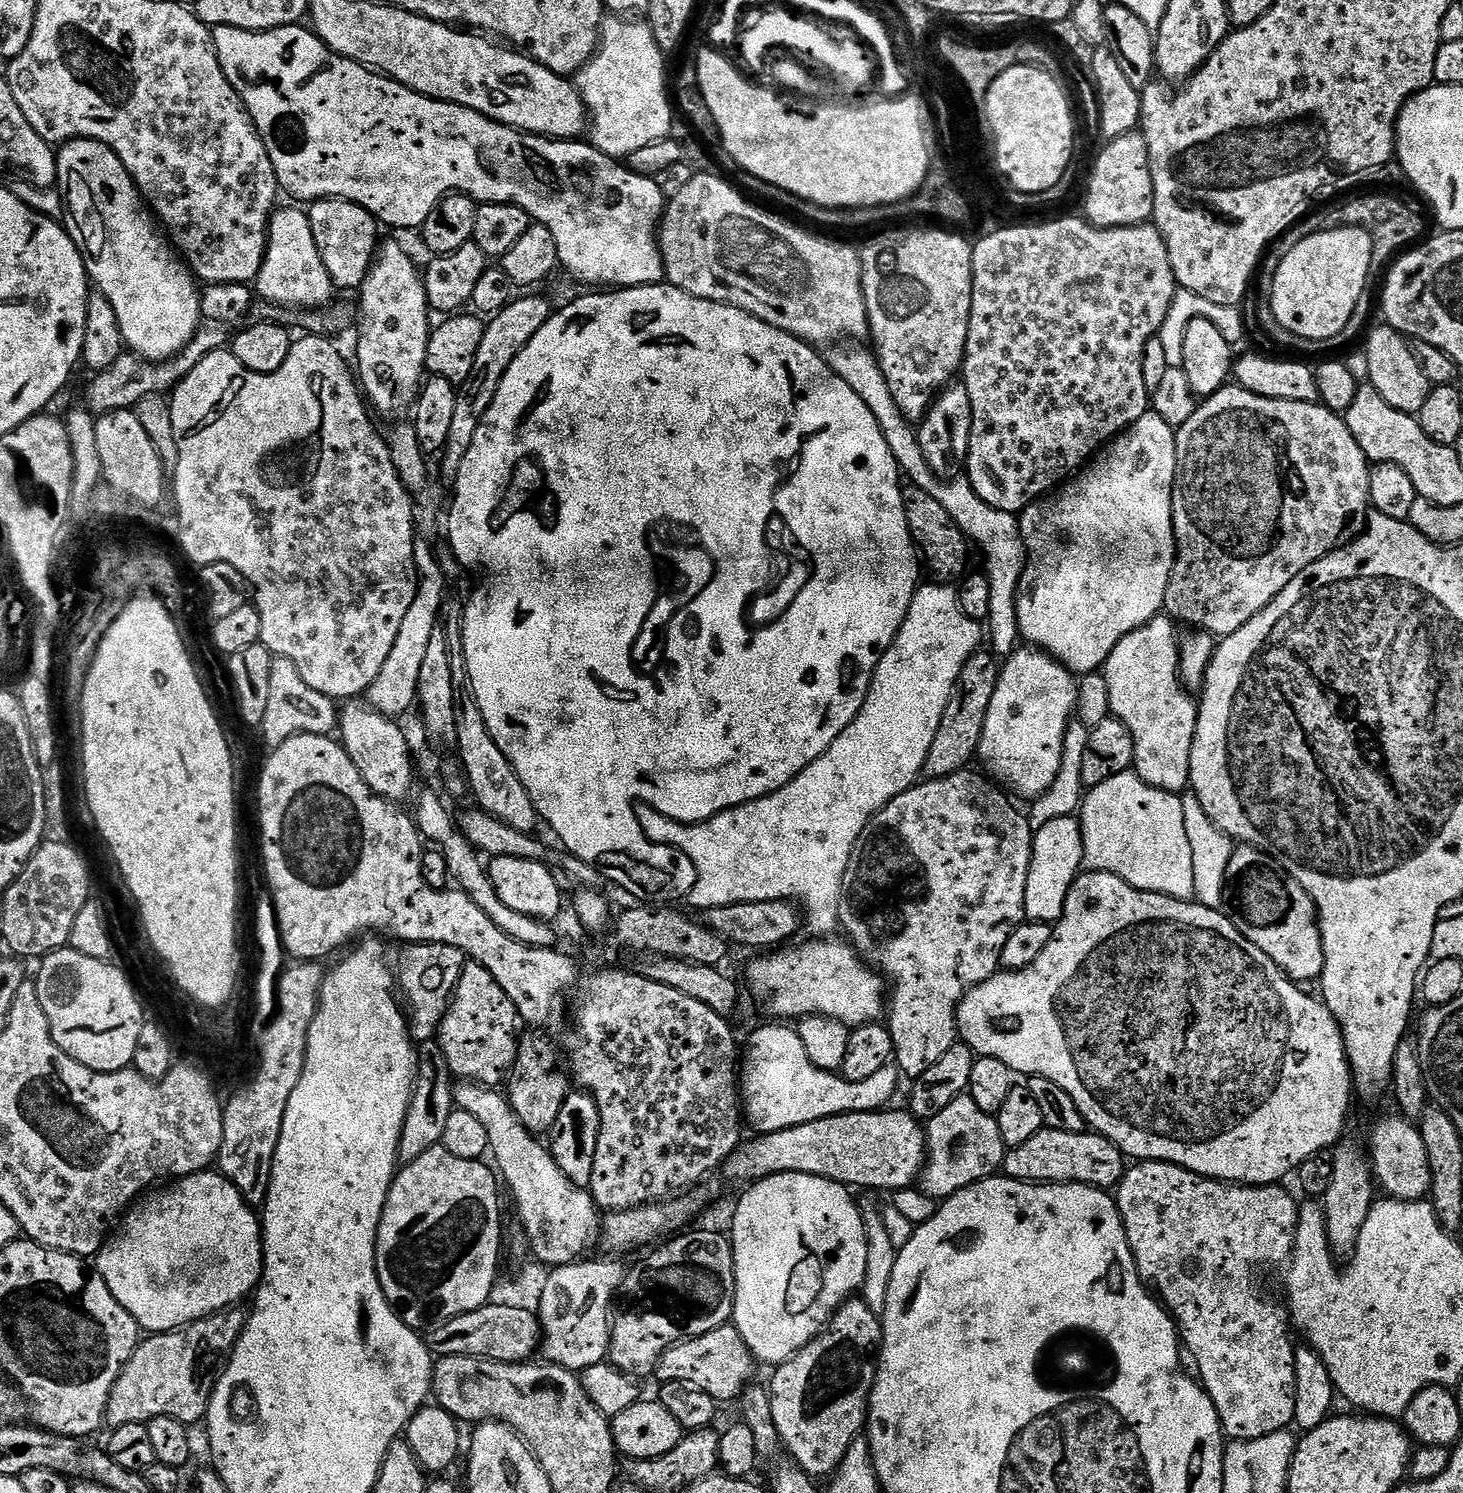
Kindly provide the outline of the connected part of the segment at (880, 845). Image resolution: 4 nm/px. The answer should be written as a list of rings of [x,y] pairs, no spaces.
[[[965,770],[955,776],[925,779],[894,798],[866,826],[866,830],[858,838],[854,850],[850,854],[850,862],[846,866],[846,874],[840,891],[840,922],[853,948],[875,968],[881,976],[896,983],[896,993],[891,993],[890,1003],[886,1008],[886,1027],[893,1040],[894,1063],[905,1077],[917,1078],[931,1070],[940,1058],[958,1042],[956,1011],[960,1008],[964,996],[976,985],[986,982],[996,975],[1000,968],[1002,950],[1010,939],[1010,934],[1018,925],[1025,923],[1024,903],[1026,902],[1026,878],[1030,874],[1030,858],[1032,857],[1032,833],[1034,831],[1029,817],[1024,816],[1011,804],[1007,791],[1001,790],[987,775],[979,771]]]

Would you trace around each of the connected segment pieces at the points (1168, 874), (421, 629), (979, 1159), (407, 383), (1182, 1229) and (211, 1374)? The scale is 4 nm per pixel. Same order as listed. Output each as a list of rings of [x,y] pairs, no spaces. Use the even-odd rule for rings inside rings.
[[[1129,770],[1122,774],[1114,774],[1114,778],[1106,778],[1106,782],[1102,782],[1098,786],[1087,789],[1086,795],[1083,797],[1082,803],[1078,809],[1078,819],[1082,826],[1084,868],[1087,869],[1087,871],[1114,874],[1118,878],[1122,878],[1122,882],[1126,882],[1130,886],[1137,888],[1139,892],[1153,892],[1154,894],[1169,896],[1175,900],[1191,901],[1193,899],[1194,853],[1190,850],[1190,841],[1186,839],[1186,822],[1182,818],[1182,799],[1177,793],[1158,790],[1154,786],[1142,782],[1142,778],[1134,770]]]
[[[424,538],[417,539],[414,546],[415,568],[417,574],[416,593],[410,602],[410,610],[406,610],[406,618],[398,629],[398,642],[394,642],[394,650],[390,650],[390,658],[386,658],[386,666],[382,666],[382,674],[374,678],[374,682],[366,693],[368,703],[374,710],[391,718],[400,718],[408,707],[415,705],[418,700],[420,683],[418,674],[422,674],[422,662],[426,659],[426,650],[430,646],[430,634],[438,626],[442,609],[445,607],[444,580],[446,574],[440,568],[437,553],[432,553],[432,544]]]
[[[969,1095],[954,1099],[926,1126],[928,1154],[921,1177],[921,1189],[935,1200],[945,1200],[960,1189],[987,1180],[1002,1167],[1007,1149],[995,1117],[984,1110]]]
[[[388,240],[376,249],[376,258],[372,269],[360,283],[360,337],[356,340],[356,364],[358,383],[373,409],[377,408],[384,416],[396,416],[399,412],[407,413],[410,406],[415,405],[420,395],[420,385],[426,376],[426,346],[430,323],[430,309],[421,269],[404,253],[404,248],[396,240]]]
[[[1145,1160],[1136,1162],[1125,1171],[1114,1192],[1114,1199],[1120,1217],[1126,1230],[1126,1238],[1130,1242],[1130,1250],[1134,1254],[1134,1262],[1138,1266],[1138,1274],[1149,1289],[1154,1290],[1169,1316],[1176,1322],[1176,1327],[1182,1341],[1185,1353],[1192,1355],[1196,1363],[1195,1375],[1205,1390],[1210,1394],[1214,1406],[1218,1410],[1220,1424],[1224,1428],[1224,1435],[1229,1441],[1253,1440],[1262,1438],[1266,1434],[1285,1431],[1295,1421],[1294,1402],[1296,1401],[1296,1348],[1288,1337],[1290,1333],[1290,1317],[1283,1303],[1275,1304],[1270,1297],[1264,1296],[1264,1288],[1259,1284],[1260,1276],[1256,1272],[1263,1270],[1267,1264],[1287,1265],[1292,1258],[1292,1250],[1296,1246],[1296,1227],[1300,1217],[1301,1205],[1284,1189],[1284,1186],[1262,1184],[1259,1186],[1245,1186],[1230,1184],[1222,1180],[1208,1180],[1205,1176],[1194,1174],[1190,1170],[1180,1168],[1177,1164],[1167,1164],[1161,1160]]]
[[[233,1306],[196,1320],[187,1328],[141,1339],[118,1382],[114,1382],[108,1403],[107,1427],[115,1430],[128,1423],[147,1425],[149,1420],[159,1416],[173,1416],[189,1426],[195,1426],[199,1420],[201,1423],[207,1417],[217,1379],[224,1373],[234,1346],[244,1332],[246,1316],[240,1310]]]

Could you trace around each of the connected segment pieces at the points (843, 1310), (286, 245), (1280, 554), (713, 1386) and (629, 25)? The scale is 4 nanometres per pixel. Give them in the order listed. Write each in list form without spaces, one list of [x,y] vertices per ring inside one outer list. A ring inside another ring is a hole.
[[[853,1298],[843,1304],[839,1310],[832,1315],[832,1320],[826,1325],[823,1332],[816,1336],[813,1340],[803,1348],[801,1352],[797,1352],[795,1356],[791,1356],[788,1361],[779,1365],[775,1369],[776,1372],[772,1376],[772,1386],[770,1385],[770,1393],[773,1404],[774,1425],[777,1427],[780,1435],[781,1445],[786,1449],[787,1455],[800,1465],[800,1469],[807,1472],[809,1477],[824,1476],[831,1477],[836,1471],[836,1467],[844,1462],[846,1458],[846,1450],[852,1445],[852,1441],[857,1439],[865,1431],[868,1422],[868,1399],[872,1393],[872,1387],[876,1381],[876,1366],[880,1358],[880,1349],[884,1342],[884,1325],[881,1317],[874,1310],[870,1310],[866,1306],[863,1298]]]
[[[284,206],[277,207],[276,211],[272,213],[270,222],[268,223],[268,245],[264,251],[264,261],[262,266],[258,270],[254,281],[254,292],[261,301],[267,302],[269,304],[275,304],[281,308],[286,308],[289,310],[319,310],[322,308],[327,308],[333,303],[332,292],[334,293],[334,285],[330,274],[326,270],[326,266],[322,263],[322,258],[318,254],[318,242],[314,242],[314,230],[310,230],[310,218],[308,217],[307,211],[300,206],[292,206],[296,208],[284,208]]]
[[[1239,386],[1219,388],[1197,407],[1184,425],[1176,428],[1176,481],[1172,491],[1174,563],[1164,599],[1164,612],[1173,621],[1181,625],[1192,624],[1188,626],[1207,632],[1213,638],[1223,638],[1234,634],[1234,630],[1242,630],[1242,626],[1246,626],[1250,618],[1270,606],[1270,602],[1274,602],[1274,598],[1278,598],[1278,594],[1282,594],[1282,590],[1286,590],[1286,586],[1290,586],[1290,582],[1294,582],[1294,578],[1298,578],[1306,566],[1318,562],[1341,543],[1340,535],[1348,520],[1354,519],[1360,511],[1363,513],[1369,507],[1369,490],[1370,461],[1366,454],[1362,454],[1362,446],[1354,442],[1354,434],[1350,434],[1348,421],[1341,413],[1332,412],[1319,402],[1282,402],[1274,398],[1262,398]]]
[[[731,1323],[710,1330],[704,1336],[694,1336],[690,1340],[681,1340],[664,1351],[664,1357],[658,1362],[654,1376],[660,1382],[681,1380],[704,1391],[712,1400],[735,1401],[742,1391],[753,1383],[752,1364],[754,1357],[746,1342]]]
[[[616,14],[605,15],[600,24],[600,47],[592,55],[592,60],[574,77],[584,107],[590,117],[590,143],[592,147],[613,158],[626,158],[642,146],[650,146],[659,140],[669,139],[672,128],[674,104],[670,99],[670,80],[664,77],[666,54],[658,46],[652,28],[647,22],[635,24],[635,19],[621,18]]]

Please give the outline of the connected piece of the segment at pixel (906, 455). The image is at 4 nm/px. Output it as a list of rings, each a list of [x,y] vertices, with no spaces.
[[[852,346],[849,352],[836,352],[840,350],[832,350],[827,353],[826,359],[828,365],[837,372],[842,378],[842,382],[846,382],[846,386],[850,386],[850,390],[854,390],[854,394],[858,394],[858,398],[862,398],[862,402],[866,402],[866,406],[870,406],[870,414],[874,414],[874,418],[878,418],[878,426],[882,430],[882,438],[886,438],[886,446],[890,446],[890,454],[894,454],[894,458],[898,462],[901,473],[905,477],[908,476],[915,487],[926,490],[926,494],[930,494],[938,502],[942,502],[942,510],[946,510],[946,514],[950,514],[950,518],[954,520],[960,527],[965,539],[973,549],[980,551],[980,556],[984,559],[982,571],[990,582],[990,614],[986,621],[986,627],[992,631],[991,651],[997,657],[1007,658],[1016,651],[1021,643],[1020,627],[1018,626],[1018,610],[1016,609],[1016,594],[1020,590],[1020,576],[1024,573],[1024,565],[1026,553],[1024,551],[1024,541],[1020,539],[1020,522],[1019,519],[1011,512],[1003,512],[997,508],[991,508],[986,502],[982,502],[982,498],[978,498],[978,494],[972,488],[971,482],[966,478],[954,480],[940,480],[930,470],[927,465],[926,458],[923,457],[922,446],[919,445],[917,429],[914,427],[913,421],[907,420],[898,410],[898,406],[894,402],[894,394],[890,394],[890,386],[886,382],[886,378],[880,369],[880,363],[876,361],[875,355],[871,351],[864,351],[860,346]]]

